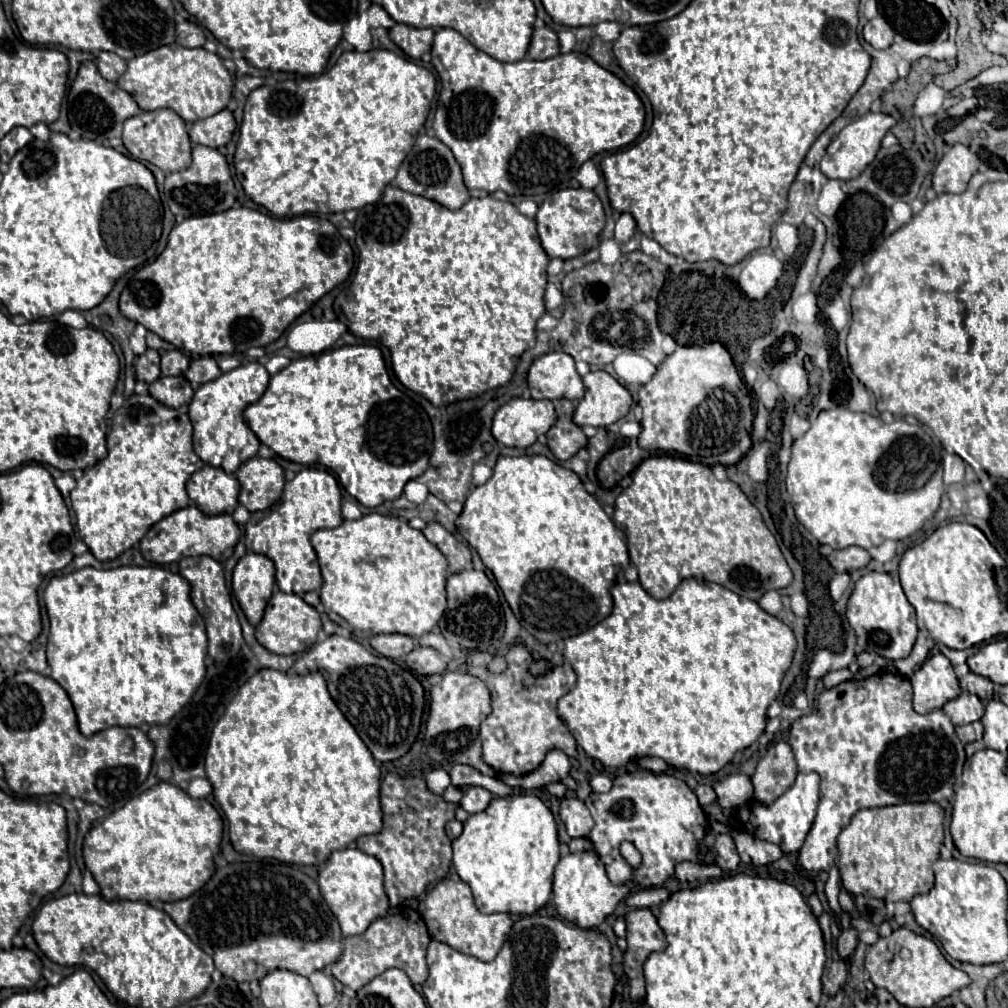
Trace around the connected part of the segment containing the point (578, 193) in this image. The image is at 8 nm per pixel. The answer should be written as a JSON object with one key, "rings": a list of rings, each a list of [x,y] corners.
{"rings":[[[565,188],[565,190],[559,190],[557,194],[549,196],[539,206],[535,222],[537,222],[541,246],[547,252],[547,256],[571,260],[571,258],[581,256],[585,250],[589,250],[591,244],[599,238],[599,232],[605,226],[605,214],[603,214],[601,200],[595,196],[593,190]]]}

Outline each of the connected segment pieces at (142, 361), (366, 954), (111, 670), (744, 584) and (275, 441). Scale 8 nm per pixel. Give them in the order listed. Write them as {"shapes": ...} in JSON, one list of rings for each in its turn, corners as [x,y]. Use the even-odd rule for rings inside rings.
{"shapes":[[[[149,348],[145,354],[137,356],[135,376],[137,376],[137,380],[147,382],[147,384],[151,384],[153,380],[159,378],[159,354],[157,354],[157,350]]],[[[391,908],[387,916],[377,918],[363,934],[343,938],[343,952],[339,960],[331,964],[331,972],[343,986],[349,986],[351,990],[363,988],[369,980],[373,980],[373,976],[379,976],[389,968],[399,968],[409,976],[413,984],[423,984],[429,976],[425,962],[429,940],[429,932],[417,910]]],[[[119,566],[113,570],[95,570],[95,568],[81,568],[61,578],[51,578],[43,592],[43,600],[47,606],[51,630],[47,640],[47,662],[51,666],[51,678],[67,692],[69,700],[73,702],[79,730],[83,736],[91,736],[107,726],[163,726],[167,724],[195,694],[203,676],[205,676],[205,656],[207,656],[207,634],[205,622],[199,618],[199,612],[189,600],[189,582],[183,580],[179,574],[173,574],[161,566]]],[[[671,455],[648,457],[637,466],[631,478],[631,486],[615,500],[613,522],[627,536],[629,558],[637,566],[639,582],[649,596],[663,600],[681,584],[681,580],[697,578],[721,584],[743,598],[759,600],[765,592],[785,588],[793,580],[791,568],[787,566],[775,536],[735,482],[721,482],[713,476],[711,467]]],[[[367,344],[341,346],[317,356],[295,358],[287,368],[271,376],[265,394],[245,410],[245,420],[255,436],[281,458],[305,466],[321,464],[329,468],[337,474],[341,486],[365,508],[399,498],[405,482],[425,472],[433,444],[427,412],[393,386],[381,350]]]]}

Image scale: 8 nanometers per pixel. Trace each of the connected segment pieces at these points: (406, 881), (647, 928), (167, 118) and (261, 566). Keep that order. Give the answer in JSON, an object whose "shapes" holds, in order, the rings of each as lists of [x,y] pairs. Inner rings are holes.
{"shapes":[[[[387,774],[381,782],[381,810],[383,810],[383,830],[371,836],[361,836],[357,848],[365,854],[375,856],[385,872],[385,892],[389,896],[389,906],[399,906],[407,898],[421,896],[429,884],[445,878],[451,866],[451,840],[445,834],[445,824],[455,818],[455,804],[447,804],[441,796],[427,790],[425,780],[399,778]],[[413,790],[423,790],[423,800],[419,808],[407,804],[407,796]]],[[[635,908],[625,914],[627,924],[627,952],[623,960],[625,976],[631,988],[631,1000],[639,1000],[645,996],[645,980],[643,980],[643,964],[647,956],[655,950],[663,950],[667,946],[665,934],[659,928],[653,912],[649,908]]],[[[169,108],[139,112],[137,116],[125,120],[123,144],[135,160],[147,160],[163,172],[179,172],[191,164],[191,142],[185,130],[185,122]]],[[[247,552],[233,570],[231,586],[247,620],[257,626],[275,586],[273,562],[263,554]]]]}

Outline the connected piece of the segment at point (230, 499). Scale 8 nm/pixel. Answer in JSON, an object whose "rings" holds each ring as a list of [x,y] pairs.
{"rings":[[[203,466],[187,480],[187,494],[207,516],[233,514],[239,504],[237,478],[213,466]]]}

